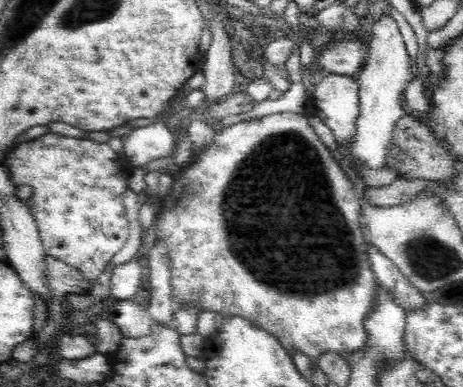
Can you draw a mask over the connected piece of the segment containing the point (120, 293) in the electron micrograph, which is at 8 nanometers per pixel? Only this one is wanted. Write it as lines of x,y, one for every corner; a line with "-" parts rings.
134,257
131,261
117,265
113,268
109,285
112,297
118,302
132,299
138,293
138,289
143,286
142,277
146,274
139,257

